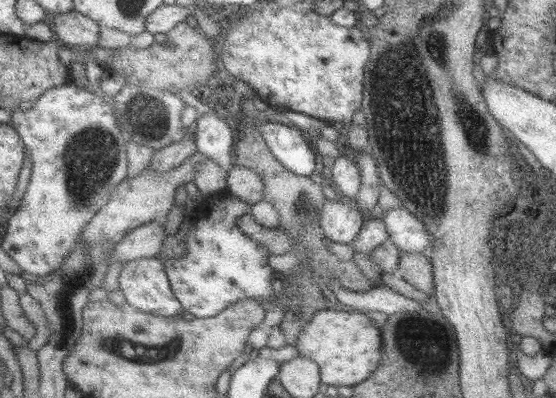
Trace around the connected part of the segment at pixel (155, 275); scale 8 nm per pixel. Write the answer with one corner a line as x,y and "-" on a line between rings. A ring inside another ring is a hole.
147,257
129,261
125,264
125,269
119,281
120,289
126,296
127,302
131,303
135,309
161,317
174,317
179,316
179,314
187,314
185,305
174,291
166,263
163,263
158,257

